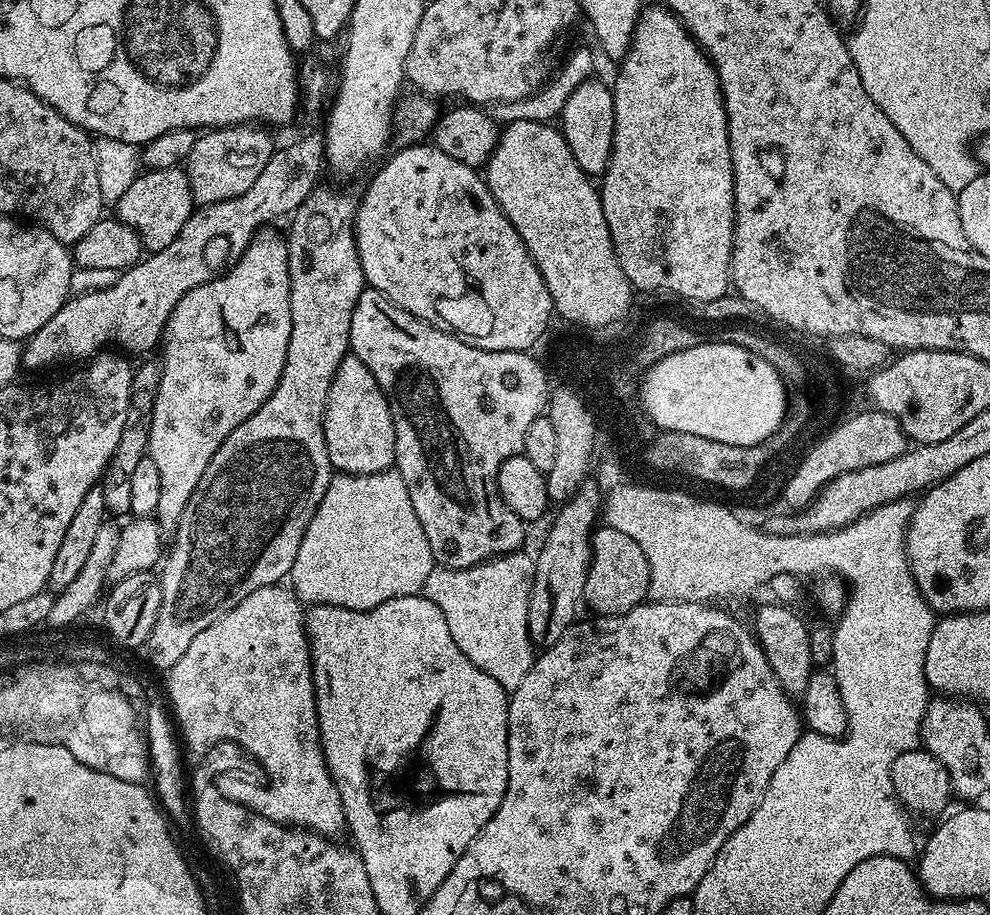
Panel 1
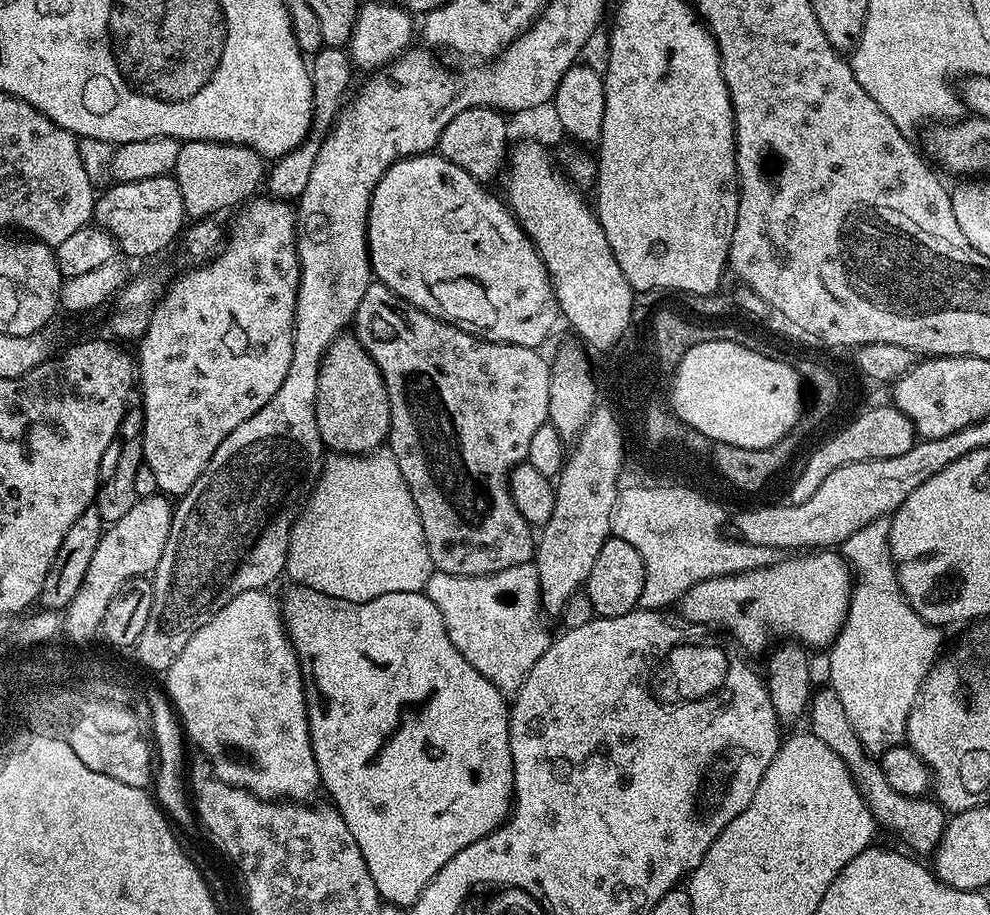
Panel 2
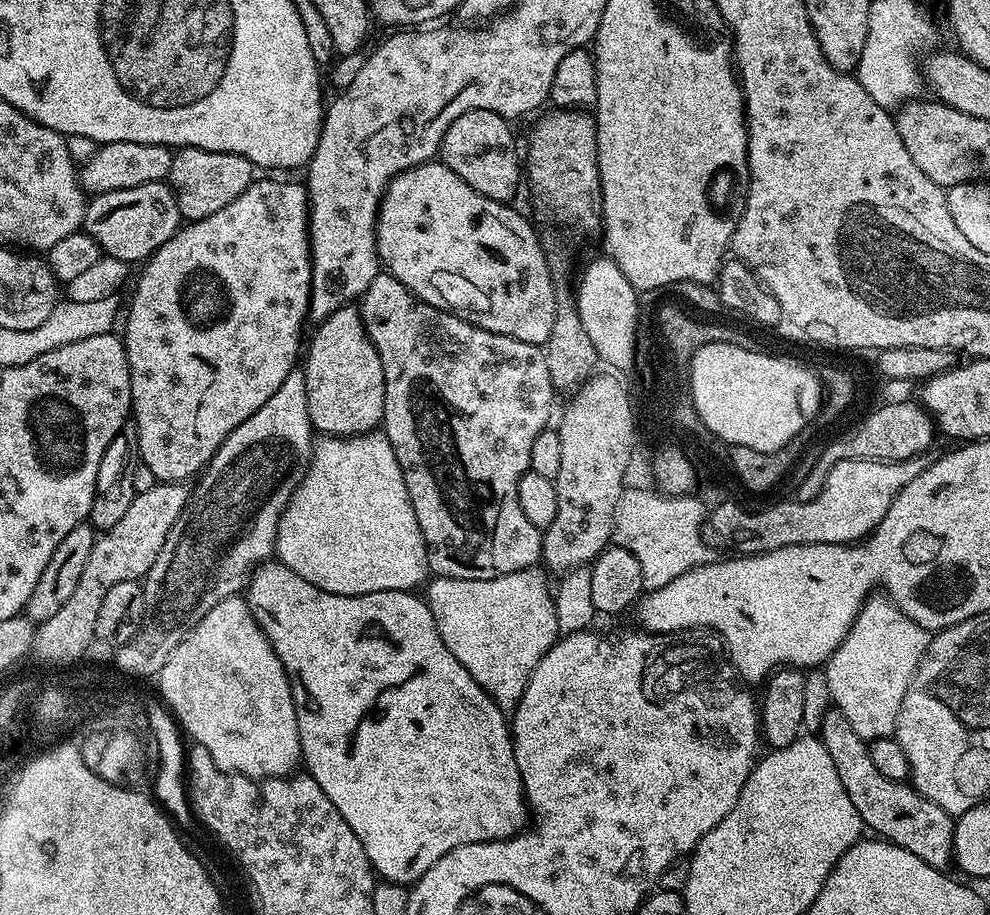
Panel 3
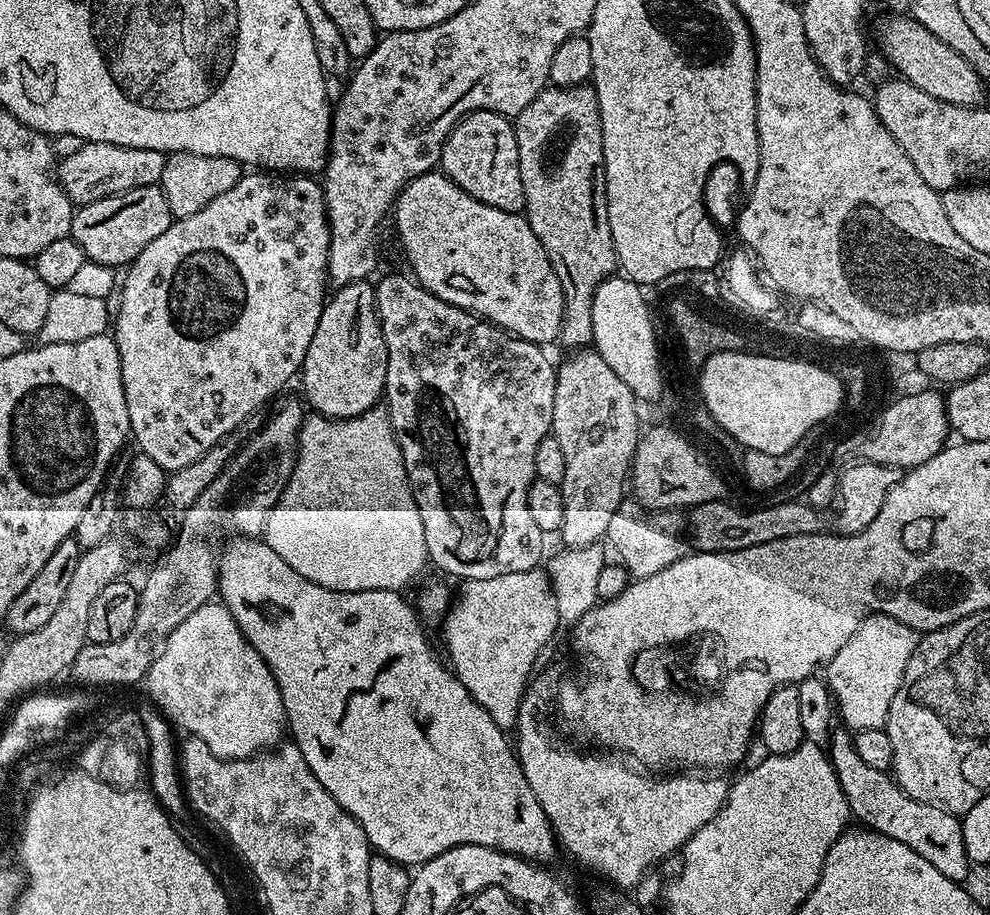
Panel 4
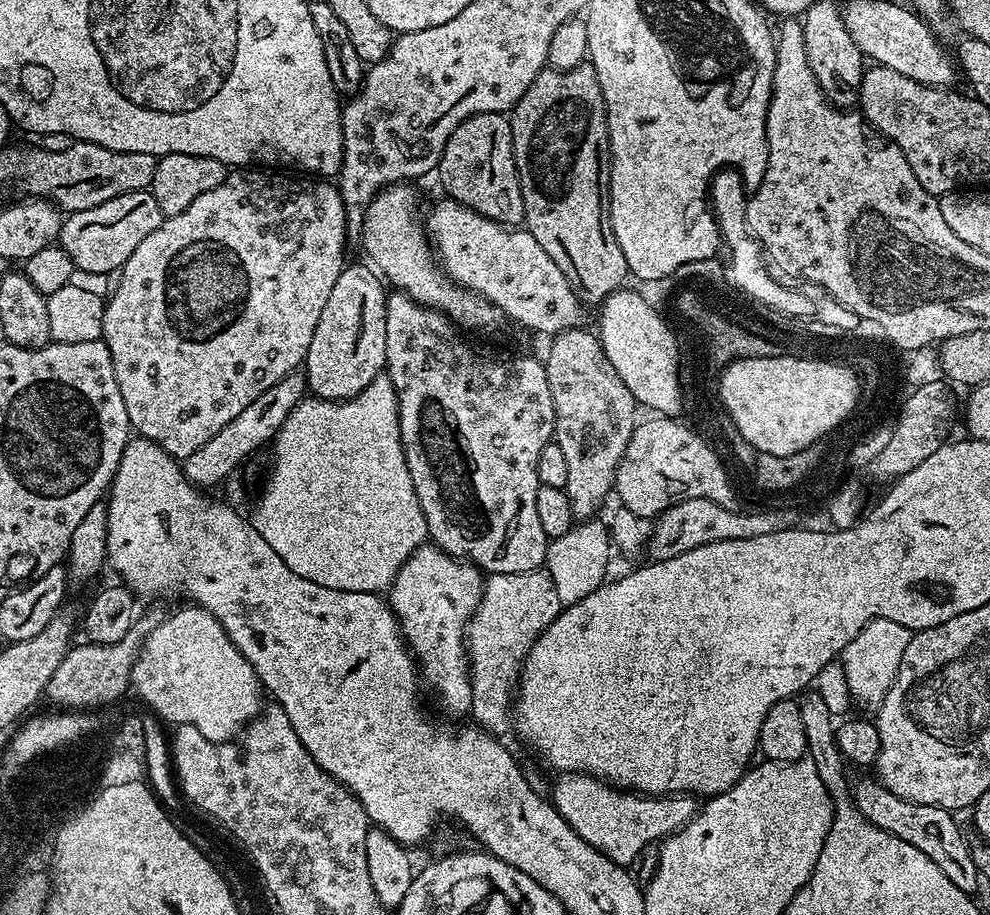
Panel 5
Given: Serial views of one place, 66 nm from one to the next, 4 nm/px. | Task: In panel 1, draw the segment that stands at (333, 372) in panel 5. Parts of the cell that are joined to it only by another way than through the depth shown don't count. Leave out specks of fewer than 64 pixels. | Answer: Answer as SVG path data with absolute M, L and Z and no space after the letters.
M347 355L330 382L324 407L326 450L337 473L369 476L387 472L396 462L394 418L386 394L378 386L374 374L354 355Z

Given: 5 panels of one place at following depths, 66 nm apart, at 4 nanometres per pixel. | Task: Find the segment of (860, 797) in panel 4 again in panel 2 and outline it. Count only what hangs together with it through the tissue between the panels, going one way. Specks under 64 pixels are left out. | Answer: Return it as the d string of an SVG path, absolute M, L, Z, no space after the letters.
M830 686L817 687L813 691L812 698L808 702L807 724L807 731L814 738L818 738L818 742L830 746L830 750L834 750L834 754L838 754L838 758L842 758L842 762L846 762L846 770L850 770L852 780L862 794L866 806L874 814L877 825L883 831L885 828L886 831L893 832L905 844L905 846L903 845L905 849L913 848L913 850L908 849L913 853L935 853L937 846L940 845L940 839L944 836L946 823L944 809L932 798L898 794L898 790L894 790L894 786L890 786L890 782L886 782L879 763L873 757L872 760L868 757L871 756L869 749L865 748L858 738L858 734L846 714L846 709L838 699L838 694Z

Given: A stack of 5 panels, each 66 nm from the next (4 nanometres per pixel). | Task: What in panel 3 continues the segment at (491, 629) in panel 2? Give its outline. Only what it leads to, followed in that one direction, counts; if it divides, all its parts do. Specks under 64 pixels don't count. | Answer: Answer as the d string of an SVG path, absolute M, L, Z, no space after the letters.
M533 566L521 572L485 580L436 576L426 584L428 609L434 614L442 642L446 642L450 654L454 654L454 658L458 658L458 662L462 662L462 666L470 670L474 682L478 682L478 686L482 686L482 690L490 694L492 701L505 714L515 712L526 690L526 682L530 682L530 674L534 674L534 666L538 666L540 659L556 645L560 636L554 592L551 587L548 589L547 578L549 579L543 567Z

